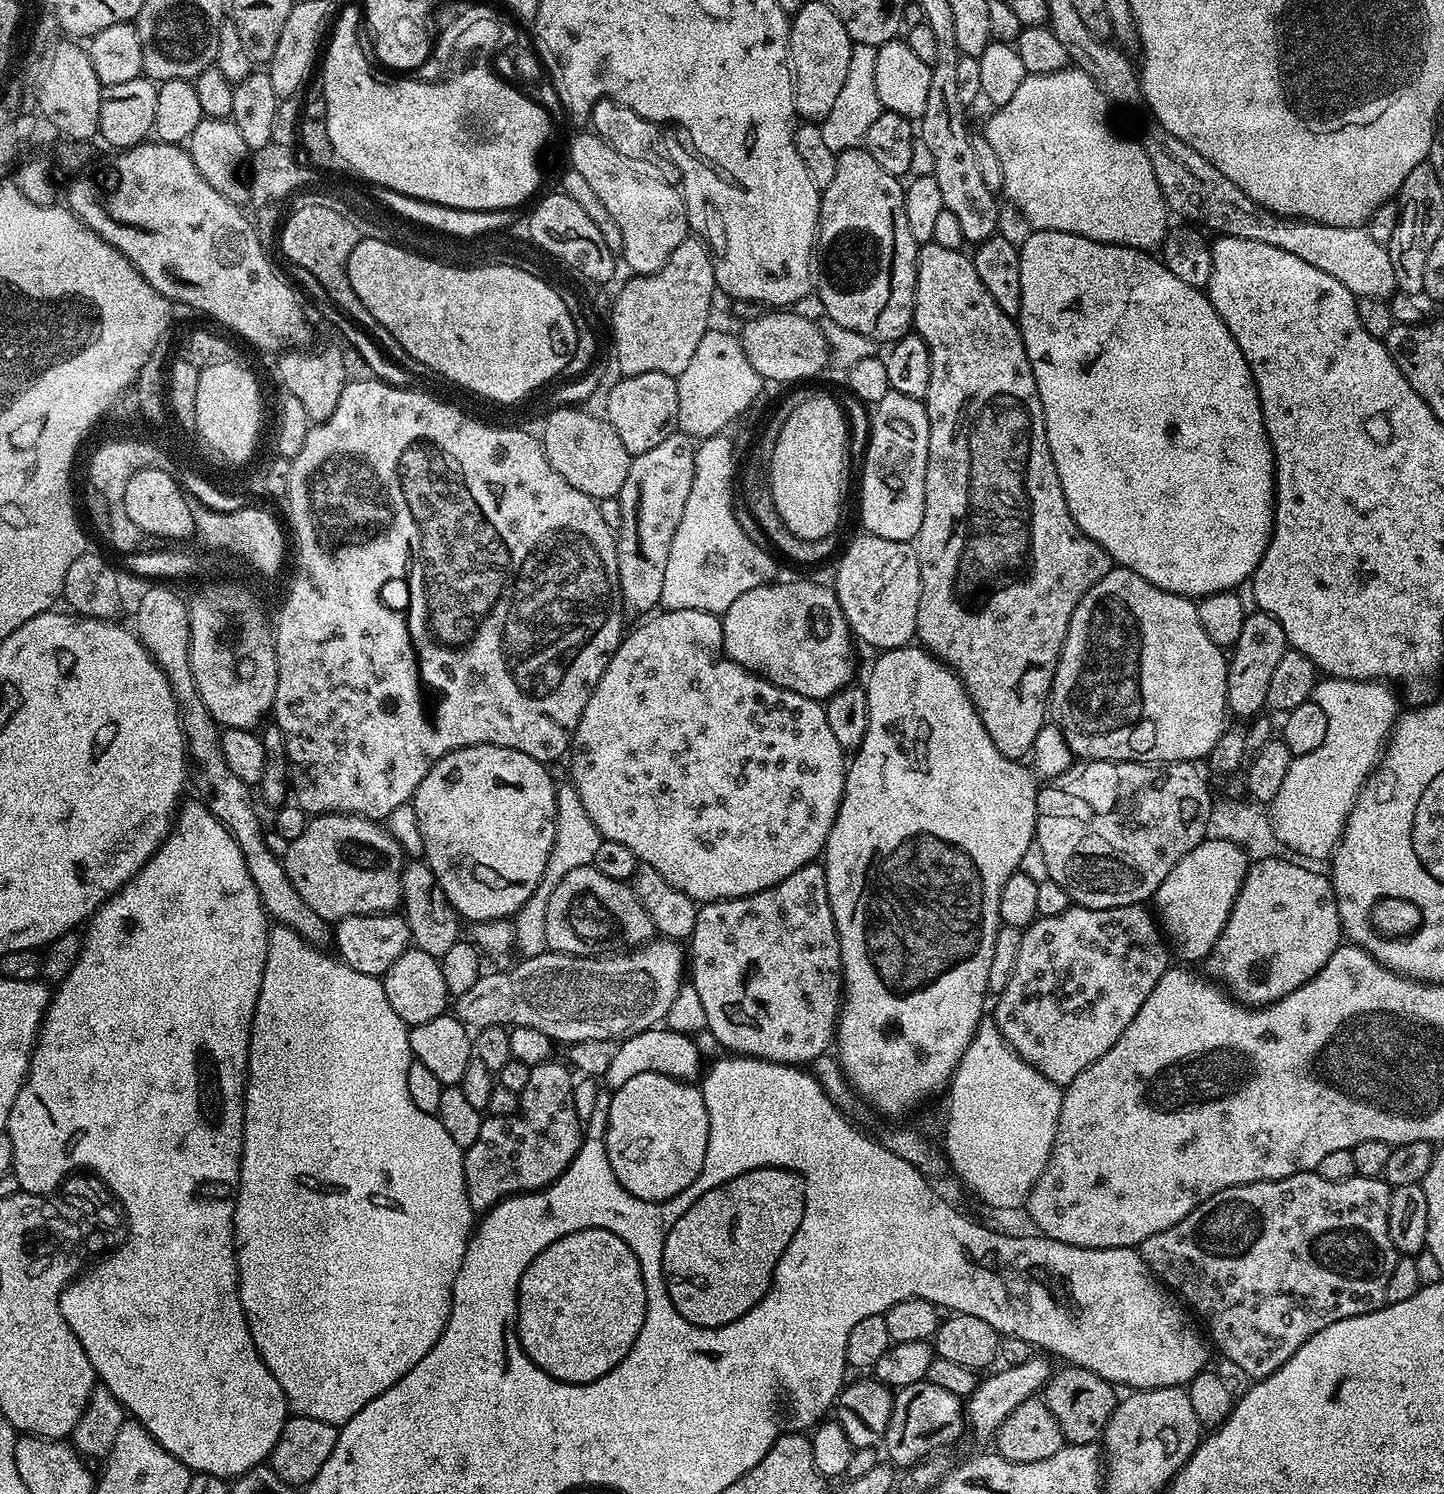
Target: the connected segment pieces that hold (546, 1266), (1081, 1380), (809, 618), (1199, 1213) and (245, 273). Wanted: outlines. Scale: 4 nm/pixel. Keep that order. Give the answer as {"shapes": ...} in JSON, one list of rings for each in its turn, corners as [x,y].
{"shapes":[[[[587,1228],[558,1238],[526,1266],[514,1323],[522,1350],[543,1372],[567,1384],[589,1384],[626,1358],[647,1313],[644,1275],[634,1250],[610,1230]]],[[[1060,1366],[1053,1371],[1042,1389],[1042,1398],[1050,1406],[1050,1414],[1059,1435],[1069,1444],[1094,1444],[1103,1437],[1104,1427],[1118,1403],[1117,1389],[1109,1380],[1103,1380],[1085,1368]]],[[[788,580],[785,584],[780,583],[763,584],[754,590],[746,590],[746,594],[734,598],[732,605],[723,612],[724,655],[757,676],[771,680],[779,688],[788,688],[811,700],[827,701],[838,690],[853,683],[852,671],[856,668],[852,661],[854,637],[848,631],[842,606],[829,585],[827,588],[812,580]]],[[[1296,1172],[1281,1180],[1259,1180],[1249,1184],[1230,1186],[1202,1202],[1182,1222],[1170,1226],[1170,1230],[1162,1230],[1158,1234],[1150,1234],[1150,1238],[1143,1240],[1138,1246],[1141,1261],[1156,1275],[1156,1279],[1163,1282],[1173,1293],[1184,1295],[1183,1303],[1193,1313],[1204,1319],[1203,1327],[1208,1327],[1207,1335],[1212,1335],[1211,1343],[1237,1368],[1249,1376],[1249,1381],[1264,1380],[1274,1374],[1298,1350],[1298,1346],[1305,1344],[1318,1330],[1326,1330],[1326,1326],[1334,1326],[1334,1322],[1342,1322],[1346,1318],[1354,1318],[1362,1314],[1377,1312],[1386,1303],[1386,1282],[1390,1282],[1390,1274],[1394,1274],[1394,1266],[1398,1253],[1394,1242],[1390,1242],[1390,1226],[1388,1225],[1388,1211],[1390,1210],[1390,1194],[1392,1188],[1387,1180],[1374,1176],[1354,1175],[1342,1182],[1330,1182],[1315,1172]]],[[[145,142],[117,151],[113,156],[116,157],[109,164],[89,176],[78,177],[68,188],[66,207],[81,224],[117,248],[140,271],[142,278],[169,302],[177,300],[196,312],[205,312],[254,347],[268,352],[279,353],[304,346],[312,332],[292,293],[293,285],[287,279],[284,281],[268,261],[255,226],[244,217],[245,209],[222,198],[222,194],[198,174],[188,151],[179,144]]]]}

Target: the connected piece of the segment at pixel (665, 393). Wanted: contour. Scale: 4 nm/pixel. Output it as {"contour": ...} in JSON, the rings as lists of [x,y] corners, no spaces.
{"contour":[[[651,372],[650,374],[634,374],[633,376],[621,375],[619,379],[620,381],[609,390],[608,397],[604,400],[602,412],[608,424],[614,426],[618,438],[622,438],[622,446],[626,446],[629,454],[632,457],[641,456],[646,454],[646,450],[654,450],[654,446],[658,446],[658,442],[670,438],[670,434],[679,429],[677,377]]]}

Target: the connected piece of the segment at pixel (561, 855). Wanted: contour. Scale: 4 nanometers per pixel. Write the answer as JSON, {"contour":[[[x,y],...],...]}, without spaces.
{"contour":[[[562,783],[556,789],[556,833],[554,846],[550,850],[550,858],[546,862],[544,876],[534,890],[534,894],[526,900],[515,914],[516,948],[523,957],[536,956],[546,948],[546,906],[550,902],[550,894],[566,874],[575,868],[587,868],[594,862],[594,854],[601,842],[600,831],[594,826],[590,814],[586,814],[586,806],[576,793],[571,783]]]}

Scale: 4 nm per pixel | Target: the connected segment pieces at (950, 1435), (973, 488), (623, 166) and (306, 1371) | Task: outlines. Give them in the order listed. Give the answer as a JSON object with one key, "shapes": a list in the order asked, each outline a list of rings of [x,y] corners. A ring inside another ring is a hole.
{"shapes":[[[[922,1379],[913,1385],[899,1389],[892,1398],[892,1413],[886,1426],[882,1448],[888,1451],[887,1459],[897,1469],[907,1470],[931,1457],[939,1448],[952,1444],[966,1432],[966,1408],[961,1397],[934,1386],[934,1382]]],[[[921,244],[916,254],[916,293],[912,307],[912,328],[926,342],[930,350],[930,390],[926,407],[928,410],[928,457],[926,458],[926,478],[924,479],[924,513],[922,526],[914,538],[914,547],[918,554],[918,570],[922,578],[922,594],[918,602],[918,622],[915,639],[932,655],[947,664],[961,680],[972,705],[976,707],[990,742],[1006,758],[1017,762],[1023,761],[1024,755],[1031,753],[1036,746],[1036,739],[1050,716],[1050,697],[1056,667],[1062,654],[1066,634],[1070,630],[1070,618],[1078,602],[1087,594],[1094,582],[1102,582],[1108,571],[1114,567],[1110,554],[1091,540],[1074,522],[1062,494],[1062,482],[1050,454],[1046,438],[1046,426],[1042,414],[1042,402],[1038,398],[1038,386],[1034,382],[1032,367],[1026,354],[1024,339],[1020,337],[1017,321],[998,310],[998,302],[990,298],[978,270],[972,265],[972,256],[961,250],[946,250],[946,246]]],[[[585,130],[581,136],[572,140],[568,148],[570,167],[578,170],[582,178],[586,178],[606,206],[606,211],[614,222],[618,222],[618,230],[622,230],[622,260],[628,263],[629,273],[638,276],[649,276],[662,266],[678,250],[683,240],[689,239],[688,211],[684,205],[681,189],[674,184],[662,182],[654,174],[641,170],[632,161],[622,158],[614,146],[610,146],[601,136],[591,130]]],[[[276,926],[268,933],[268,953],[262,974],[262,990],[258,994],[258,1002],[252,1019],[252,1033],[248,1043],[248,1075],[244,1086],[244,1141],[240,1155],[240,1183],[236,1194],[236,1213],[234,1214],[234,1226],[236,1227],[234,1243],[236,1245],[236,1272],[240,1276],[240,1305],[246,1314],[246,1322],[250,1334],[254,1338],[254,1346],[258,1350],[262,1362],[266,1362],[270,1374],[274,1374],[274,1378],[278,1378],[278,1386],[282,1386],[282,1394],[286,1394],[289,1409],[297,1416],[318,1418],[318,1422],[343,1426],[350,1418],[354,1418],[354,1414],[358,1414],[358,1410],[362,1410],[362,1406],[374,1402],[374,1398],[378,1398],[378,1394],[390,1390],[390,1386],[394,1386],[394,1382],[398,1382],[398,1378],[402,1378],[410,1370],[414,1370],[414,1366],[418,1366],[418,1362],[422,1362],[422,1358],[426,1358],[426,1354],[430,1354],[430,1350],[438,1342],[448,1321],[448,1315],[452,1313],[452,1287],[454,1278],[458,1278],[458,1270],[462,1266],[466,1246],[472,1239],[474,1209],[466,1194],[462,1149],[456,1145],[454,1138],[450,1138],[450,1134],[446,1134],[446,1129],[443,1128],[439,1116],[431,1116],[418,1110],[418,1106],[414,1106],[414,1101],[410,1099],[410,1090],[406,1087],[406,1074],[410,1074],[410,1066],[414,1061],[408,1037],[409,1025],[404,1024],[402,1018],[398,1018],[396,1011],[388,1007],[386,990],[381,977],[358,974],[358,970],[354,970],[335,955],[332,956],[327,956],[324,950],[321,950],[317,945],[307,944],[303,938],[289,928]]]]}

